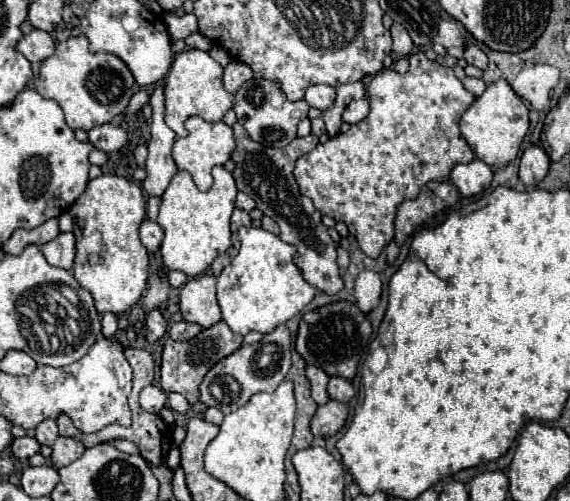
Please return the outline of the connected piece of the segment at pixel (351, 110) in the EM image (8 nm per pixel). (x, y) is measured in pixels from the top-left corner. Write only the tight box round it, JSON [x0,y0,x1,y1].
[343,97,369,123]

